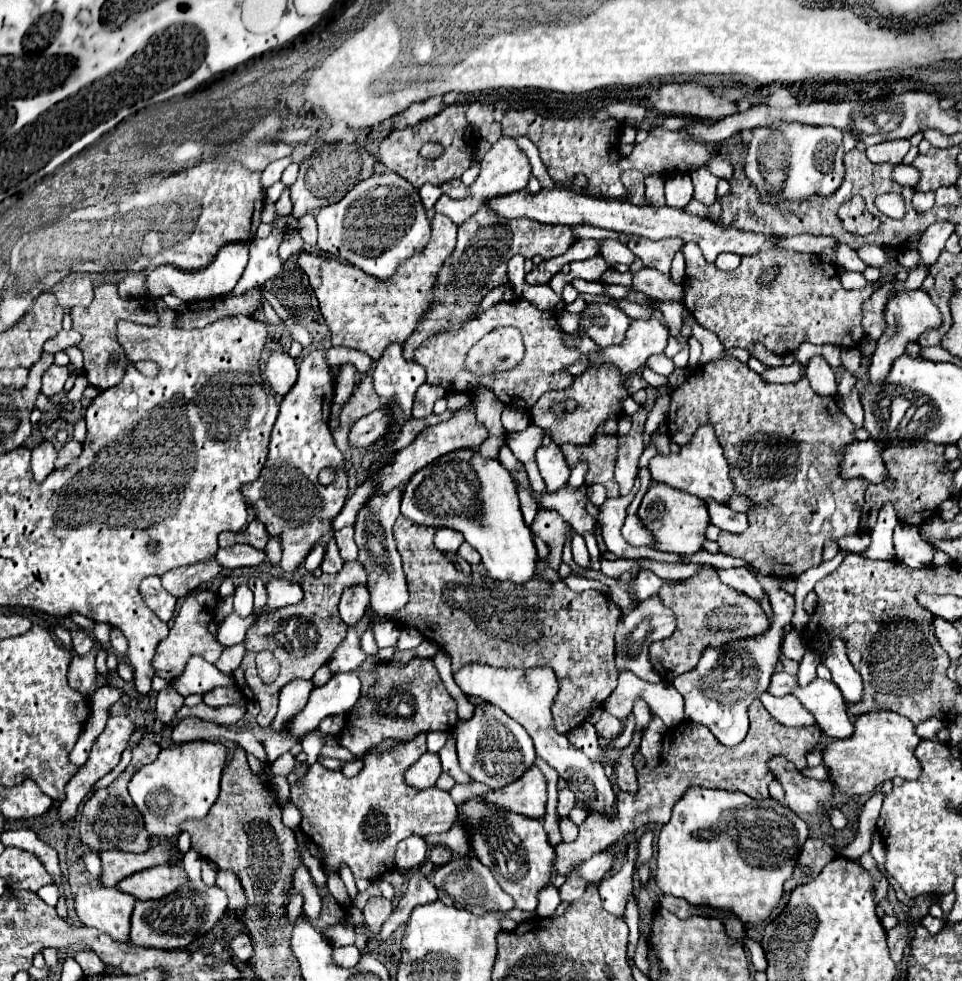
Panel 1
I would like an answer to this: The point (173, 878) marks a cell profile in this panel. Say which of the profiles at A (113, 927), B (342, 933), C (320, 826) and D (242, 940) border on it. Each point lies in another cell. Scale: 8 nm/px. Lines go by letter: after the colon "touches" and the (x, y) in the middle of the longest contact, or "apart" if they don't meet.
A: touches (126, 893)
B: apart
C: apart
D: apart

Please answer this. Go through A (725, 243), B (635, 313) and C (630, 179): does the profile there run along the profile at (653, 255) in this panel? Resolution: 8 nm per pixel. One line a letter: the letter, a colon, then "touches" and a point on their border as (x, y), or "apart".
A: touches (654, 239)
B: apart
C: apart

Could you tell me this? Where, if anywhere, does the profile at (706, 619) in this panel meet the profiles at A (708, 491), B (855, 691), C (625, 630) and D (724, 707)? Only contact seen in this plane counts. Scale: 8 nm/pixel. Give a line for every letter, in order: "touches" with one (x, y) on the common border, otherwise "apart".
A: apart
B: apart
C: touches (661, 639)
D: touches (720, 645)

